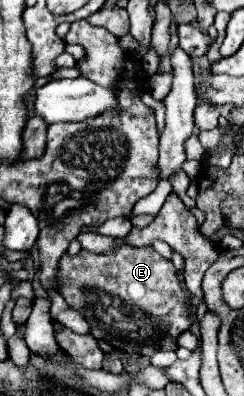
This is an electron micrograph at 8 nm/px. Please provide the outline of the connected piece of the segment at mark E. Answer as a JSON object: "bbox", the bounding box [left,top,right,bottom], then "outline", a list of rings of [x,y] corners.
{"bbox":[54,244,192,356],"outline":[[[122,244],[110,254],[86,250],[80,250],[76,256],[64,254],[54,278],[56,290],[64,300],[72,308],[84,312],[92,326],[90,334],[98,340],[106,340],[110,346],[152,356],[158,346],[176,348],[176,336],[192,324],[174,264],[162,258],[152,246],[132,248]]]}

